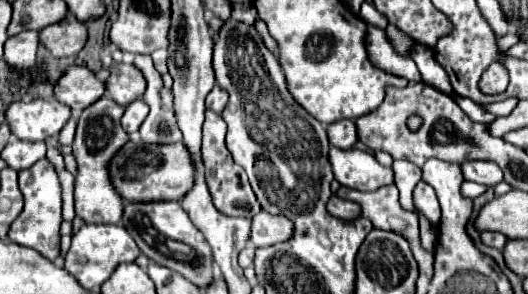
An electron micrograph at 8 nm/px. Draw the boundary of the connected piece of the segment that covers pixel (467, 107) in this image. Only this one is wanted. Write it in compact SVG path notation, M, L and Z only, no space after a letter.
M456 97L456 103L460 105L460 109L472 119L472 121L478 121L478 123L492 123L496 117L492 115L492 113L488 113L488 111L484 111L480 105L476 105L474 101L470 101L470 99L466 99L466 97Z

